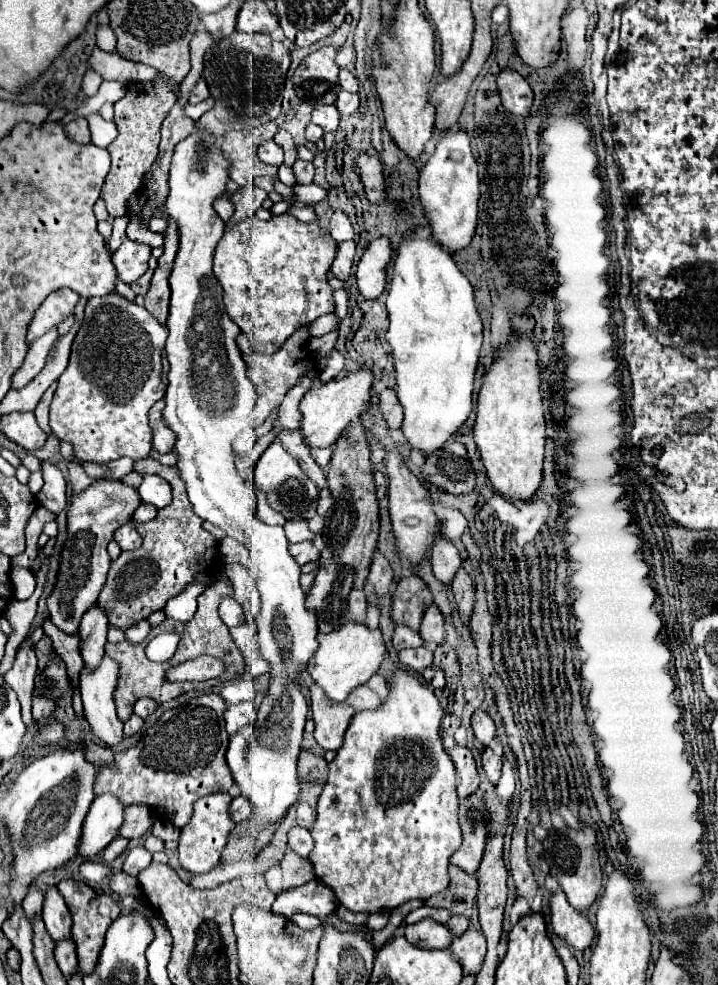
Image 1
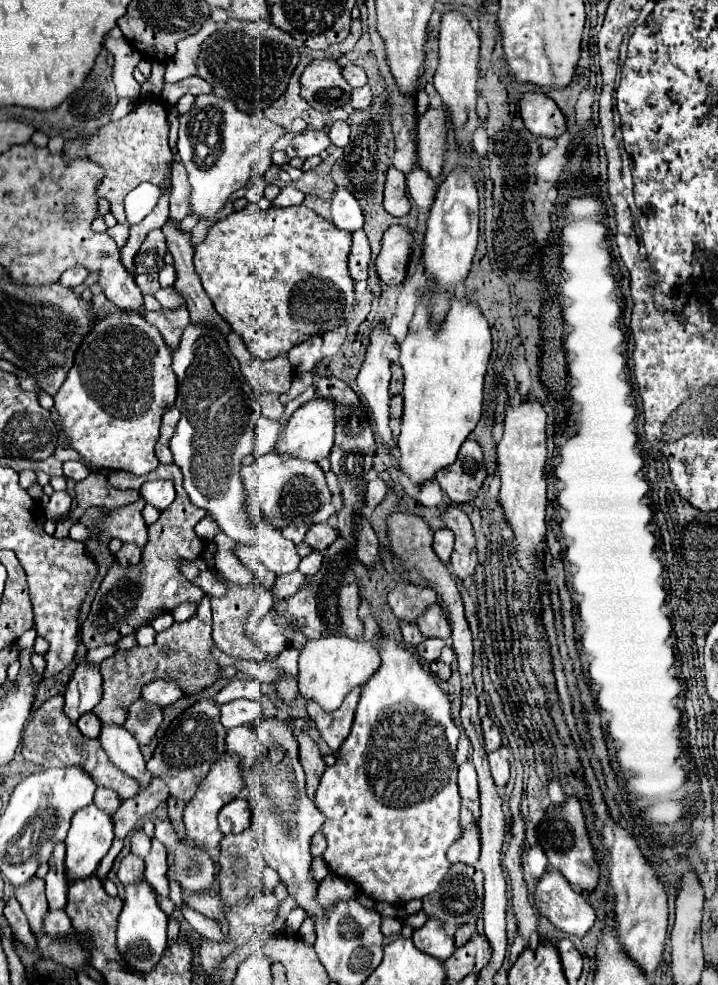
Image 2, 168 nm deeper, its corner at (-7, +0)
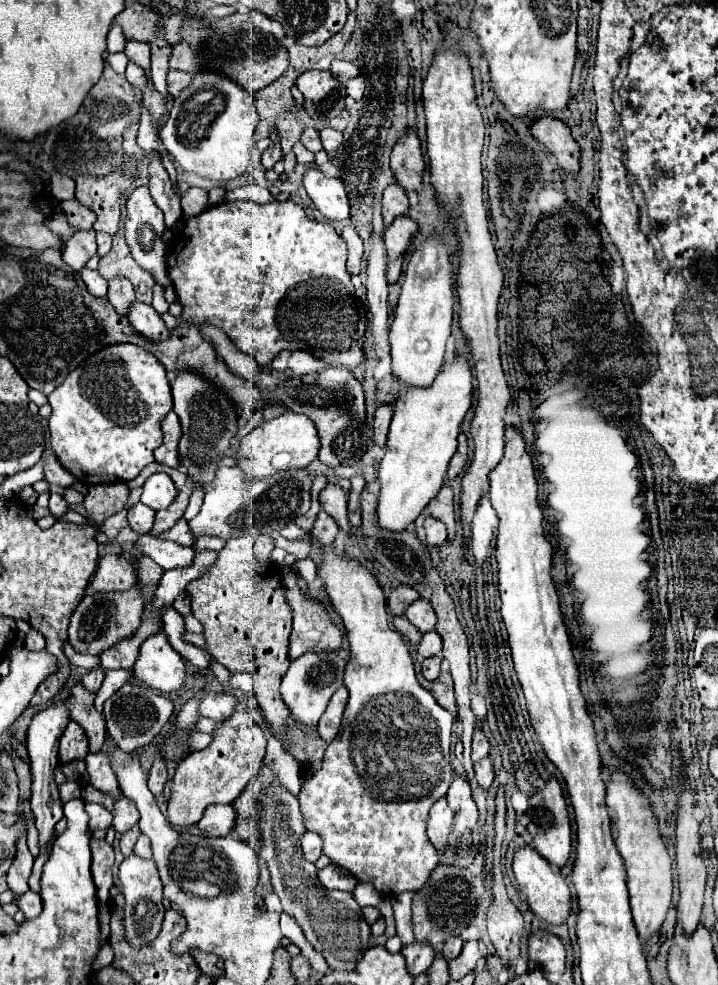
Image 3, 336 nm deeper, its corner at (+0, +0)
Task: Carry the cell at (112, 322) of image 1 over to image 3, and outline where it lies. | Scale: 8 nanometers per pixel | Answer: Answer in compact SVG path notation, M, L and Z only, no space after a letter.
M123 343L101 349L73 373L69 373L63 385L59 385L49 395L49 405L53 407L53 413L49 417L49 443L55 449L57 459L71 475L75 475L79 483L97 485L131 481L143 467L155 461L153 451L161 445L163 439L161 421L173 409L173 399L165 367L157 359L153 359L149 351L131 343Z

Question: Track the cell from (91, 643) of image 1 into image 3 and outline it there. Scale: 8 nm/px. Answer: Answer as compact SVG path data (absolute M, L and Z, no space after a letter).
M57 701L53 703L51 707L47 707L45 711L37 713L27 729L27 751L29 751L29 757L31 757L31 773L33 773L33 783L31 783L31 809L37 817L35 825L37 825L37 831L39 831L39 841L41 841L41 853L39 857L35 859L35 865L33 865L33 875L29 877L29 889L39 893L39 881L41 881L41 871L43 871L43 865L47 861L47 853L45 853L45 843L49 841L51 837L51 831L55 827L55 823L63 817L63 805L59 801L59 791L57 791L57 785L55 785L55 779L53 779L53 769L57 765L57 749L59 749L59 739L63 735L63 729L67 727L69 723L69 711L65 709L65 703Z

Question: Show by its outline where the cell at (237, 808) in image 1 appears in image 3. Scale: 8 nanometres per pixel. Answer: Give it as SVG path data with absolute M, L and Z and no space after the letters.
M209 805L197 823L197 829L205 837L225 837L233 829L233 821L235 809L231 805Z

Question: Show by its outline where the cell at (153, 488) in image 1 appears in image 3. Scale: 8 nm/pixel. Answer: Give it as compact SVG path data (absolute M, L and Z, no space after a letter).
M157 473L145 481L141 503L151 507L153 511L159 511L167 509L175 497L177 497L177 487L173 479L167 473Z

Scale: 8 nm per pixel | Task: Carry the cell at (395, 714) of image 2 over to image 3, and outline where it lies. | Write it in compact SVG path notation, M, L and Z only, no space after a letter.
M319 545L319 549L321 561L317 575L323 579L333 609L343 619L349 641L349 661L343 679L349 691L349 703L343 713L343 723L347 725L343 725L329 743L321 769L303 781L299 805L307 831L321 835L323 853L329 855L335 865L349 869L361 883L371 883L379 893L393 897L403 891L421 889L429 879L429 871L435 869L439 861L425 827L431 805L445 797L455 775L449 757L451 713L439 707L433 695L419 685L407 645L401 635L389 627L379 581L357 559L337 555L333 545Z

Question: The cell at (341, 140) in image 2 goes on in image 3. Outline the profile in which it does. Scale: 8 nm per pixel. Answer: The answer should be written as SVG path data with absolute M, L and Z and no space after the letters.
M321 129L319 133L321 133L323 149L325 149L327 153L337 151L337 149L339 149L339 145L343 143L343 135L341 135L341 131L335 131L335 129Z

